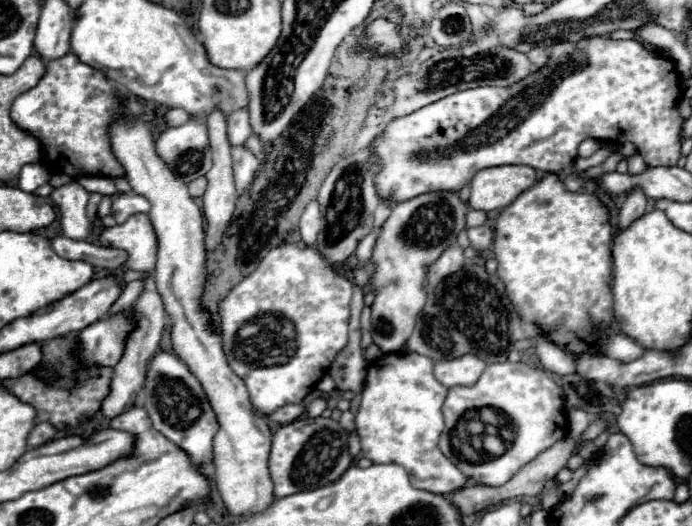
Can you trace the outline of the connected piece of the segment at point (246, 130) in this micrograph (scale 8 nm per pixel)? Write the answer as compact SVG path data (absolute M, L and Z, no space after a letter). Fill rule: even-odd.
M238 109L236 113L230 113L228 119L228 141L230 145L244 145L244 141L252 135L252 129L248 125L248 109Z

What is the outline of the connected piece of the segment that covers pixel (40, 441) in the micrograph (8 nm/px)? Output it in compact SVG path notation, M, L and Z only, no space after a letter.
M48 421L38 423L38 425L32 429L30 437L28 437L28 445L30 445L30 447L44 445L44 443L48 443L48 441L54 437L54 433L56 433L56 427L54 427L52 423L48 423Z

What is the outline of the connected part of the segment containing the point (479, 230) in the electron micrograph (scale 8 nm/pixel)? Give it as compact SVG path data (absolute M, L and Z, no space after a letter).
M488 225L482 227L474 227L474 229L466 229L468 231L468 239L470 239L470 247L476 251L486 251L492 245L492 229Z

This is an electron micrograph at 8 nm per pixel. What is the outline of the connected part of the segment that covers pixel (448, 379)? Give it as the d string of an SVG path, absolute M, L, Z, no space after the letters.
M466 353L462 357L454 359L442 359L434 363L434 375L436 379L446 385L474 385L484 371L486 363L480 361L474 353Z

